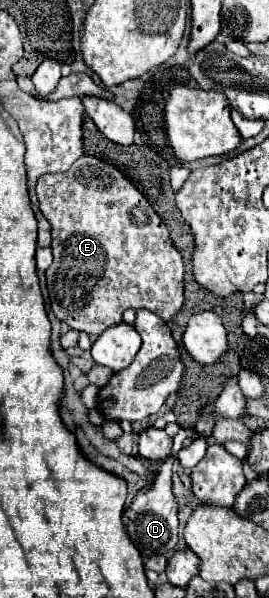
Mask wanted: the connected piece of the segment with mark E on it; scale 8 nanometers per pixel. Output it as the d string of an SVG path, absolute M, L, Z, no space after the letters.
M81 156L67 172L41 176L39 184L37 184L37 198L39 198L39 204L41 204L41 212L45 214L47 222L51 224L51 238L53 238L53 244L55 244L55 248L51 248L53 250L53 264L51 264L51 268L45 274L47 274L51 310L61 322L69 324L73 330L83 330L87 334L99 336L109 326L119 324L121 322L121 314L127 308L135 308L135 310L147 308L147 310L155 312L159 318L163 318L163 320L171 320L179 312L179 308L183 306L183 300L185 300L183 298L183 274L185 274L185 268L183 268L181 254L173 246L173 242L169 238L169 228L161 222L161 218L157 216L153 206L145 200L145 196L121 172L117 172L117 168L113 168L111 164L107 164L107 162L103 162L103 160L95 158L95 156Z

